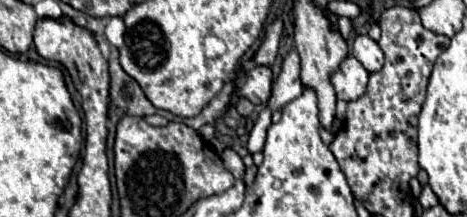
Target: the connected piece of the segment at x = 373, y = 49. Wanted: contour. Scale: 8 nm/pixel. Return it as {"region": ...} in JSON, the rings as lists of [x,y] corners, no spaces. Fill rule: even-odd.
{"region":[[[358,36],[358,38],[354,40],[352,54],[354,54],[354,58],[356,58],[368,72],[378,72],[378,70],[382,70],[384,54],[382,54],[380,46],[378,46],[370,36]]]}

